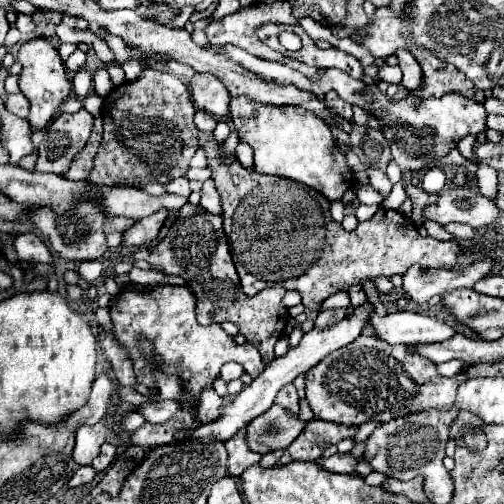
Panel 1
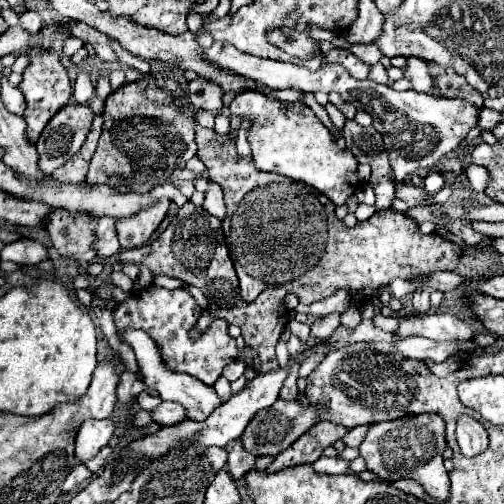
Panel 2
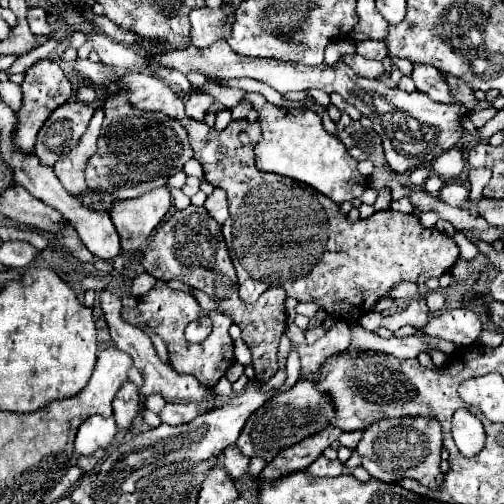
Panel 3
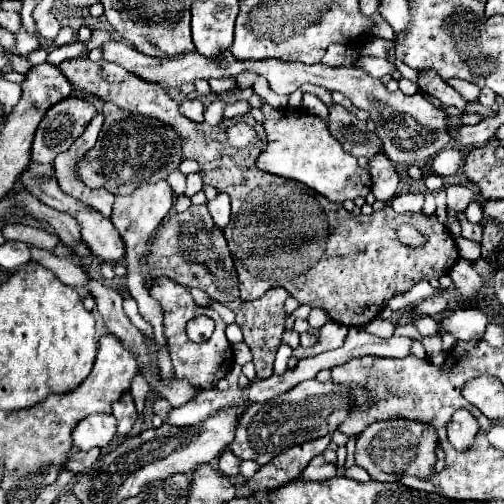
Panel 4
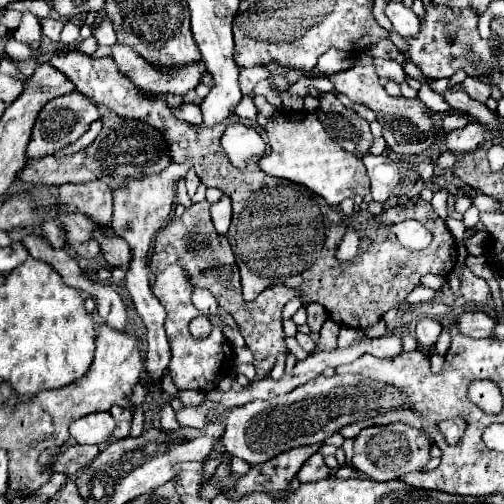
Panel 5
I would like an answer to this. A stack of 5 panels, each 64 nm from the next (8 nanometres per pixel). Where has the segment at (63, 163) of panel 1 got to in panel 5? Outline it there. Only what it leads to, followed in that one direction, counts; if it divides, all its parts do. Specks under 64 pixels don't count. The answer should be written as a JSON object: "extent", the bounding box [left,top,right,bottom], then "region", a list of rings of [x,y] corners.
{"extent":[26,90,100,158],"region":[[[74,90],[70,94],[58,96],[56,100],[50,100],[40,110],[40,116],[36,118],[36,124],[34,124],[32,136],[30,136],[30,144],[26,148],[26,156],[28,158],[40,158],[46,154],[54,154],[58,148],[76,142],[90,128],[90,124],[98,118],[100,118],[100,112],[98,112],[96,104],[92,100],[88,100],[82,92]]]}

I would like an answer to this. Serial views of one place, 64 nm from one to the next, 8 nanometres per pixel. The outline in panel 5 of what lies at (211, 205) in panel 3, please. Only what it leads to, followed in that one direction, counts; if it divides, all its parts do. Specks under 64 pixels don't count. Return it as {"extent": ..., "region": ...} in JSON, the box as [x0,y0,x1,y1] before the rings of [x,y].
{"extent":[210,196,232,236],"region":[[[222,196],[220,202],[212,204],[210,212],[212,212],[212,222],[214,222],[216,232],[226,236],[228,228],[230,228],[230,220],[232,220],[232,202],[230,202],[230,198]]]}

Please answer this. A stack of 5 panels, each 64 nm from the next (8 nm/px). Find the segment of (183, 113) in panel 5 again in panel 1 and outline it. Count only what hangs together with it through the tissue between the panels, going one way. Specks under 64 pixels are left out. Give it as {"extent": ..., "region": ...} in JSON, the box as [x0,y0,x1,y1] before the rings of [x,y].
{"extent":[188,74,230,116],"region":[[[194,74],[188,88],[190,88],[190,96],[192,96],[192,102],[196,104],[196,108],[206,110],[214,116],[226,116],[230,112],[230,108],[228,108],[230,94],[216,76]]]}

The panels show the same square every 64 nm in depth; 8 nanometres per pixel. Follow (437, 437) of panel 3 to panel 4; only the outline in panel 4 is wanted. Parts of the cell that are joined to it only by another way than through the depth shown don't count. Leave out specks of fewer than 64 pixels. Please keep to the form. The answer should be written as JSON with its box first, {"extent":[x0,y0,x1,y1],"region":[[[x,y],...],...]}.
{"extent":[356,420,438,482],"region":[[[388,420],[370,424],[356,438],[356,466],[364,468],[376,482],[398,482],[404,474],[428,478],[436,462],[438,435],[434,427],[412,420]]]}

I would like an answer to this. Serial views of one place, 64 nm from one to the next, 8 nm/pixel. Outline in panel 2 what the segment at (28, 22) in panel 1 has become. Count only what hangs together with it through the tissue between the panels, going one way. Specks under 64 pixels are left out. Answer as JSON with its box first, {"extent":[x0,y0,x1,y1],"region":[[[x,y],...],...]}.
{"extent":[20,10,42,34],"region":[[[26,10],[20,18],[20,26],[26,28],[30,34],[38,34],[42,30],[42,16],[36,10]]]}

